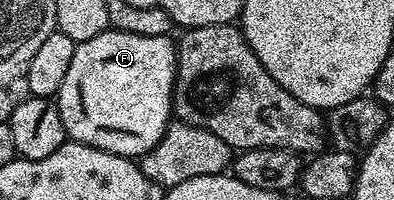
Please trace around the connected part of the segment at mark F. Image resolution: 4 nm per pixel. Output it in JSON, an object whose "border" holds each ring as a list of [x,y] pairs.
{"border":[[[108,28],[106,33],[78,42],[73,51],[73,63],[69,63],[69,71],[65,74],[57,98],[61,123],[68,138],[106,153],[116,153],[118,157],[132,159],[141,159],[153,147],[157,147],[173,121],[171,96],[175,90],[177,45],[171,40],[170,36],[146,37]]]}

